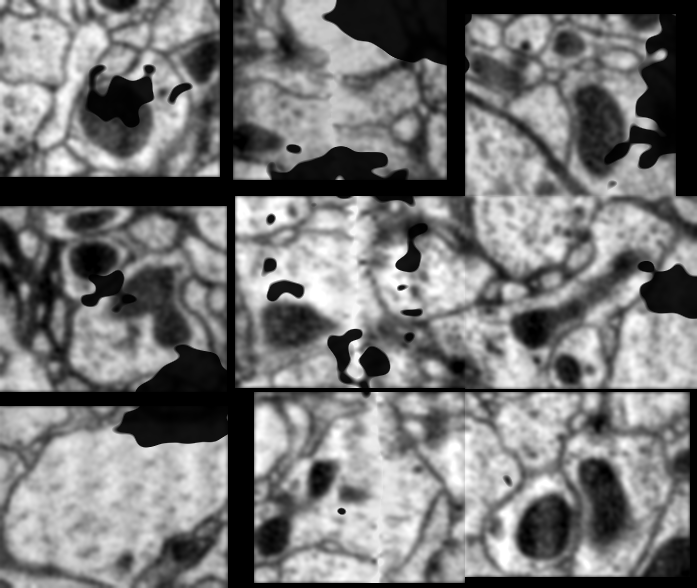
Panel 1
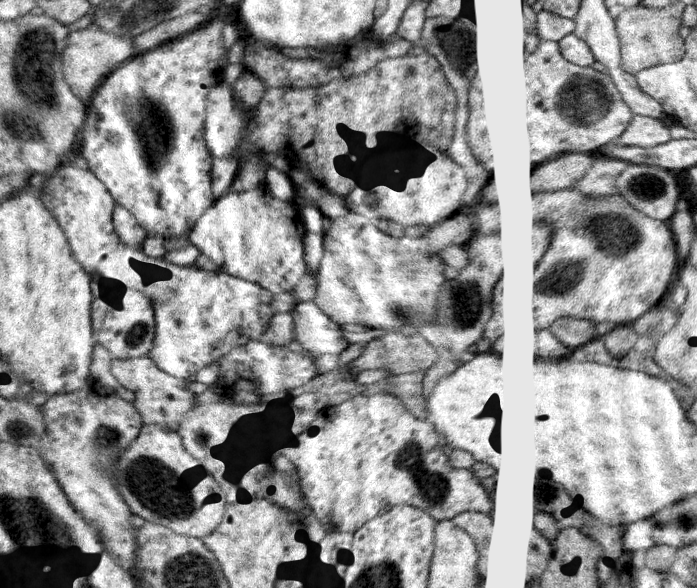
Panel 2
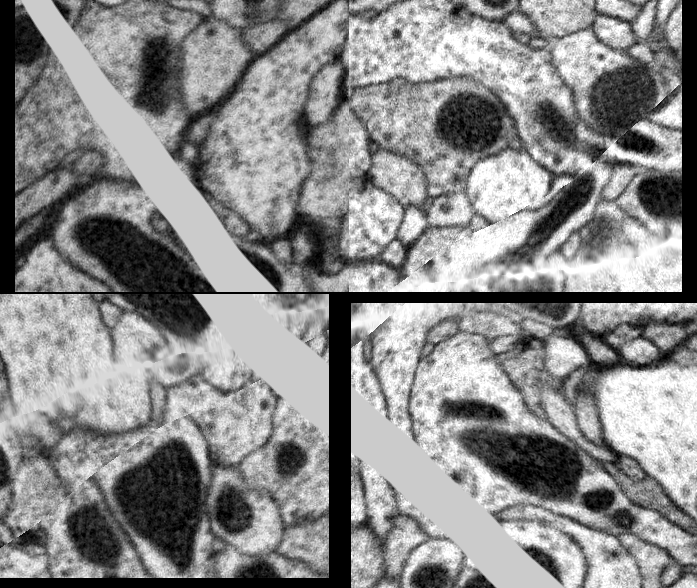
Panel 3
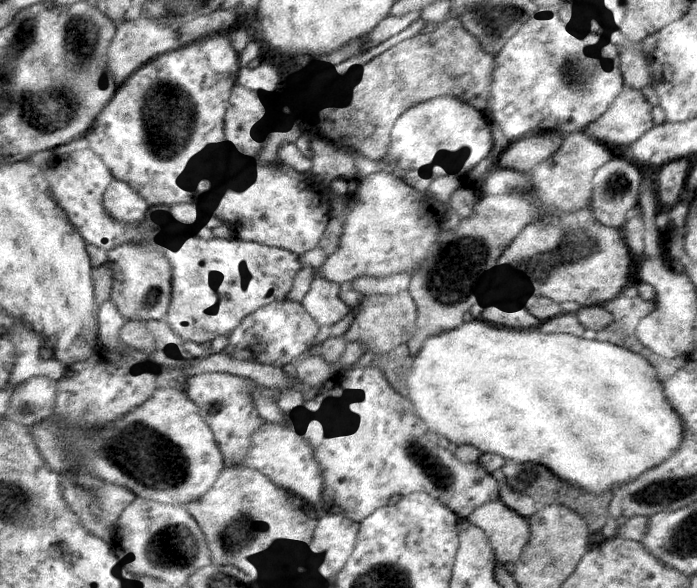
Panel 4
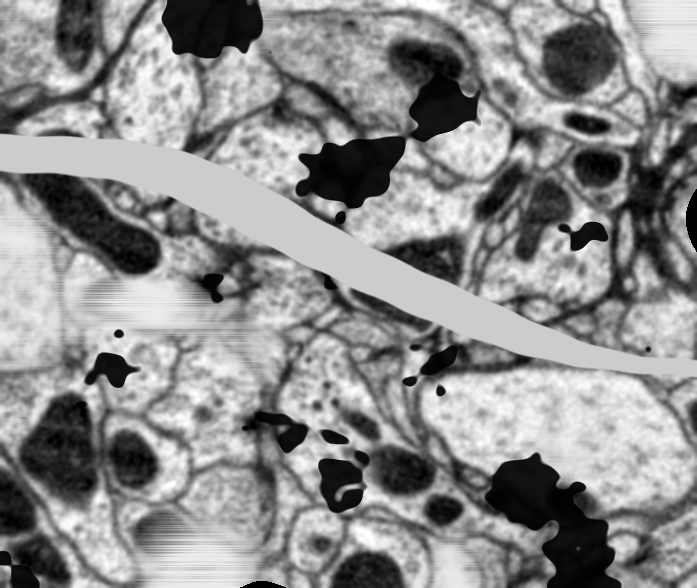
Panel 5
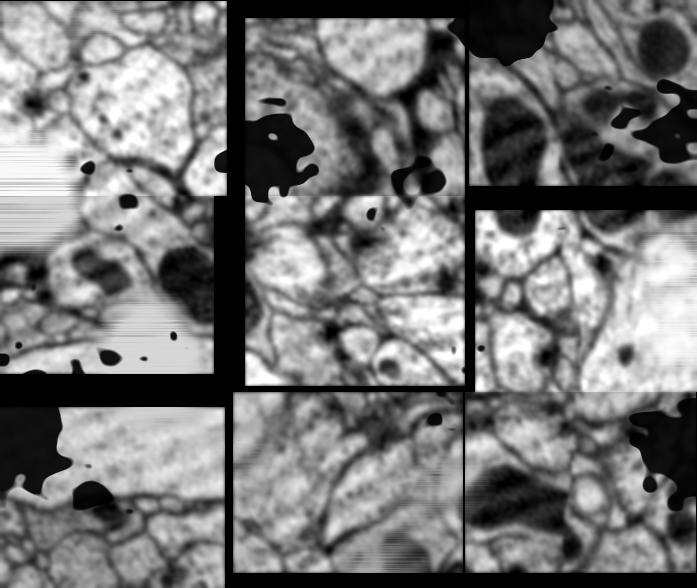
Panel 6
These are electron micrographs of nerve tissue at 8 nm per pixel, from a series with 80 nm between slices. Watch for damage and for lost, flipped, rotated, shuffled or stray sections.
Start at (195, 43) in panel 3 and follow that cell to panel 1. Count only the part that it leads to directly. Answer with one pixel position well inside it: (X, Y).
(538, 110)

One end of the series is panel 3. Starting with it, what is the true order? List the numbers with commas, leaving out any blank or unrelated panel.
3, 5, 1, 2, 4, 6

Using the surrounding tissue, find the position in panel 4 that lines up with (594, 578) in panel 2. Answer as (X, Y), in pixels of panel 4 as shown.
(573, 558)

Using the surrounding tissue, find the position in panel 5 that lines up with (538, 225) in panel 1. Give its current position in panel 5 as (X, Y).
(151, 112)

